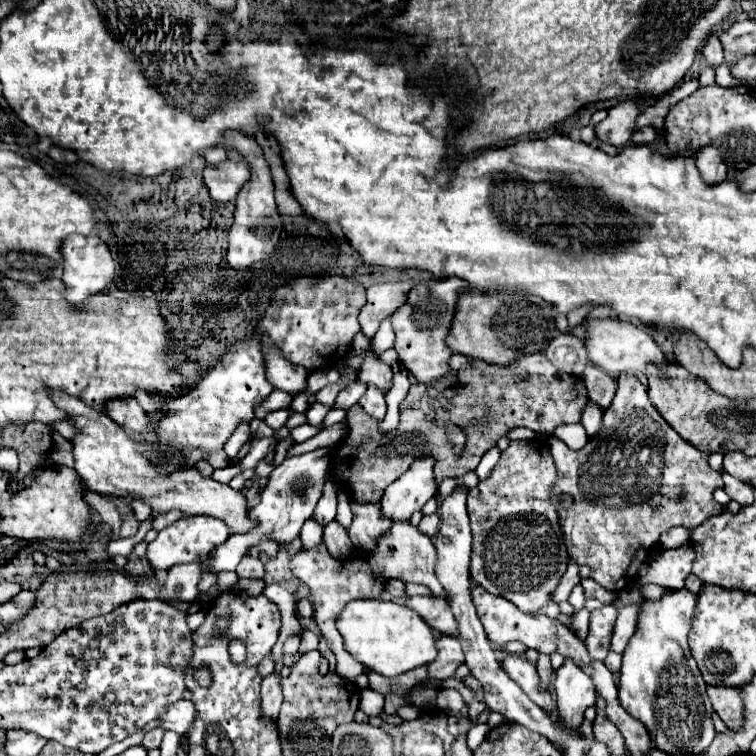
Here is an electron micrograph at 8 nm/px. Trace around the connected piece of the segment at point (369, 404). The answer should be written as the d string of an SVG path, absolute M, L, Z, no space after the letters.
M366 384L366 392L364 396L358 400L358 404L376 420L382 420L384 414L386 414L386 402L384 402L384 394L374 388L374 384Z

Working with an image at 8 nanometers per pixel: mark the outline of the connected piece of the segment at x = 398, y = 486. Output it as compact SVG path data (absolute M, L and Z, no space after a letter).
M432 458L414 460L412 468L386 488L380 500L380 514L384 518L392 522L408 522L414 512L422 510L438 490L432 476L432 464Z

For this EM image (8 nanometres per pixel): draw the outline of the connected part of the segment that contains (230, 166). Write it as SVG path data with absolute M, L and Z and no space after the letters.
M226 160L218 166L204 168L204 182L210 190L210 196L218 202L236 200L248 180L250 164L246 164L246 160Z

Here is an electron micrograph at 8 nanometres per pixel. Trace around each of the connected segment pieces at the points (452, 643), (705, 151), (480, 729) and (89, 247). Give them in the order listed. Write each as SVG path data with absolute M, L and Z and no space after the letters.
M440 636L438 638L438 660L428 664L430 678L446 680L454 676L460 664L464 664L464 652L462 652L460 640L454 640L452 636Z
M704 146L698 150L698 160L696 160L696 166L704 178L704 182L712 182L712 184L718 184L726 178L726 164L718 152L718 148L714 146Z
M478 724L478 726L472 726L470 728L470 732L468 732L468 736L466 736L466 744L468 744L468 748L474 752L480 744L482 744L482 740L486 738L486 734L488 734L488 724Z
M68 236L66 242L62 244L62 256L64 256L64 278L62 282L66 284L66 300L72 304L82 304L86 298L96 296L96 294L106 294L108 286L114 284L116 280L116 260L112 258L112 252L104 240L98 236Z

